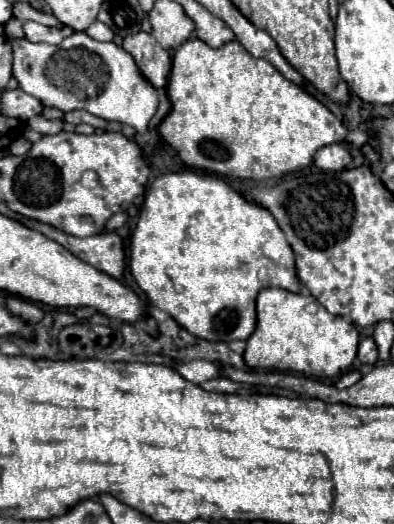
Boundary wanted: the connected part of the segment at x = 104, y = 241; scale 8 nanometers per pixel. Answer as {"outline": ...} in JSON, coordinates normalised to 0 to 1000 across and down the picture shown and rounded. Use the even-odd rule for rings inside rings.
{"outline":[[[51,412],[46,416],[56,427],[91,435],[112,450],[142,458],[157,466],[168,477],[208,492],[213,500],[244,508],[249,515],[305,531],[315,519],[315,473],[310,473],[310,454],[284,447],[284,443],[254,443],[223,454],[193,454],[183,447],[162,447],[157,439],[142,439],[137,431],[122,431],[112,424],[86,424],[76,416]]]}

